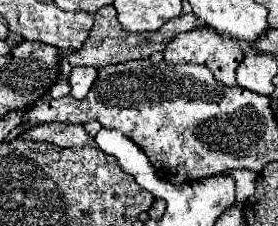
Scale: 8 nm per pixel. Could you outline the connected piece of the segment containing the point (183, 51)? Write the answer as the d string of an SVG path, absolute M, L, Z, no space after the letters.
M195 27L187 33L179 33L163 51L163 59L169 63L199 63L205 65L215 79L219 79L227 87L237 87L235 81L235 69L243 59L243 47L239 41L229 41L227 37L219 37L213 29L207 27Z

